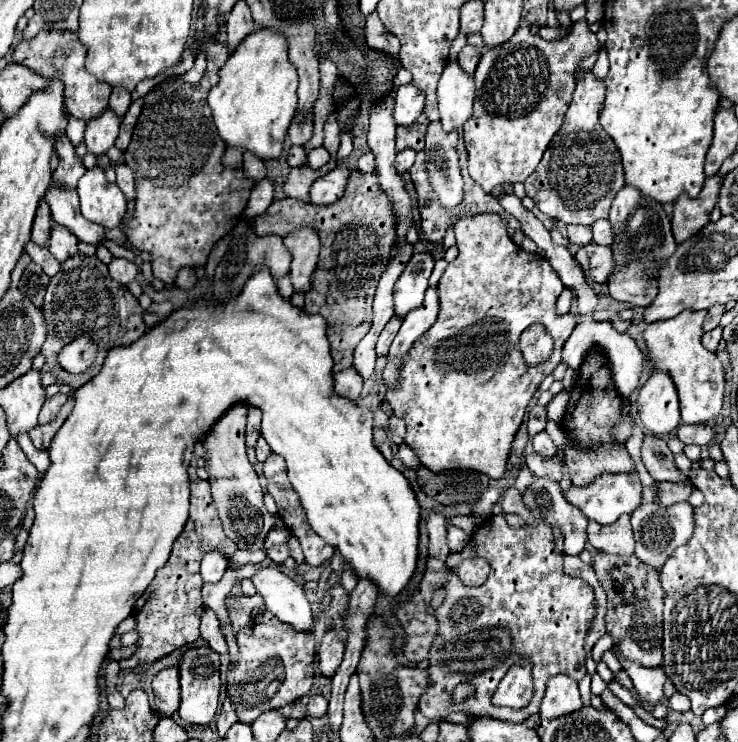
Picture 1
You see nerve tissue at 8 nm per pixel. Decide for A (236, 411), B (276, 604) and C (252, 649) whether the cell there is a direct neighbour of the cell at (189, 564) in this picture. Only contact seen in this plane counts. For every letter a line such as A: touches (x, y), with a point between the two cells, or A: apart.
A: touches (219, 516)
B: apart
C: apart

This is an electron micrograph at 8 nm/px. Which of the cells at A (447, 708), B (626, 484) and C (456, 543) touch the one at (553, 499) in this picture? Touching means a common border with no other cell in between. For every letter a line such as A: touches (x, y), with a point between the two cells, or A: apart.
A: touches (532, 515)
B: touches (576, 506)
C: apart

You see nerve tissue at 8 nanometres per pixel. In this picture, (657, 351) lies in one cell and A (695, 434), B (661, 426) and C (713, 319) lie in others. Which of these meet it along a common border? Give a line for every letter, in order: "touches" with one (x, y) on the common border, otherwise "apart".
A: touches (696, 423)
B: touches (675, 389)
C: touches (703, 321)

